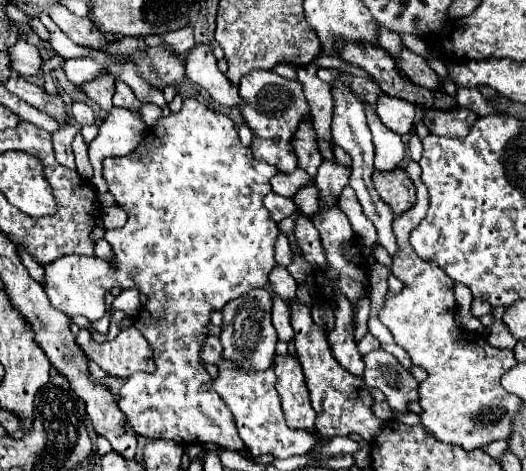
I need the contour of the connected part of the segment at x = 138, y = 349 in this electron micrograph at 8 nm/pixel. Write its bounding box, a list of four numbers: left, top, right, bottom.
[77,325,155,379]

